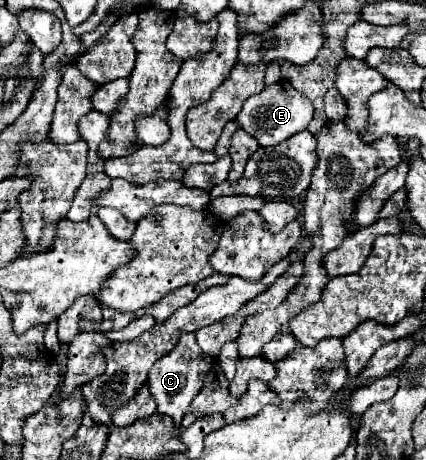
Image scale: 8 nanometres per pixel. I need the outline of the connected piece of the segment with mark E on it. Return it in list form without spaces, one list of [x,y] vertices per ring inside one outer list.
[[[279,80],[273,86],[267,86],[257,96],[251,96],[243,104],[243,110],[237,114],[235,124],[241,130],[249,132],[261,146],[275,146],[291,138],[293,134],[305,130],[311,118],[313,118],[313,104],[309,104],[309,100],[305,100],[305,96],[299,94],[289,82]]]

